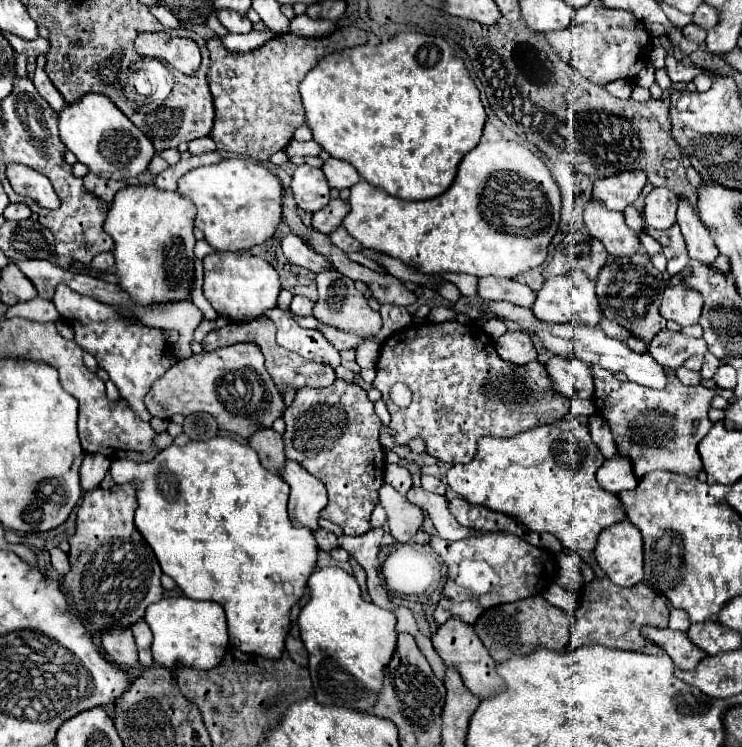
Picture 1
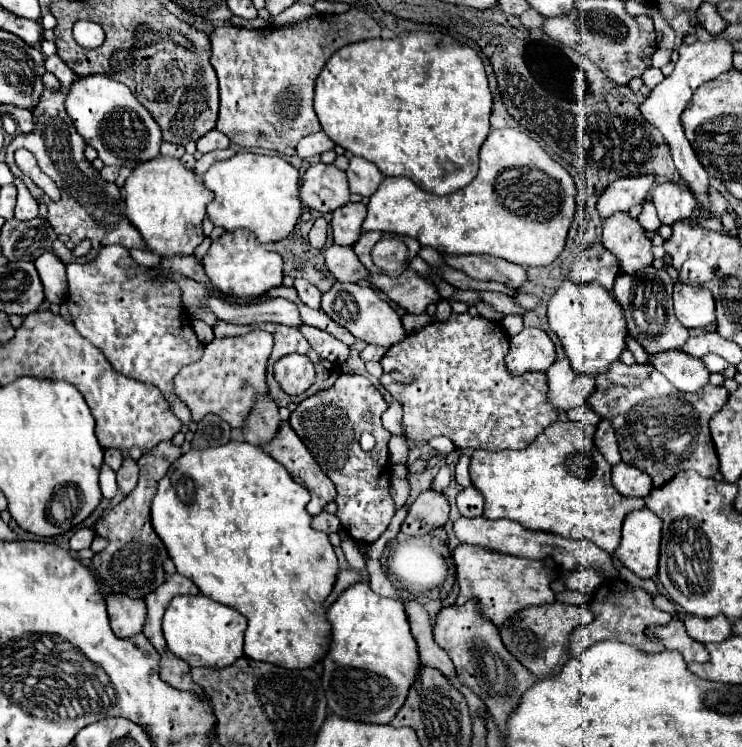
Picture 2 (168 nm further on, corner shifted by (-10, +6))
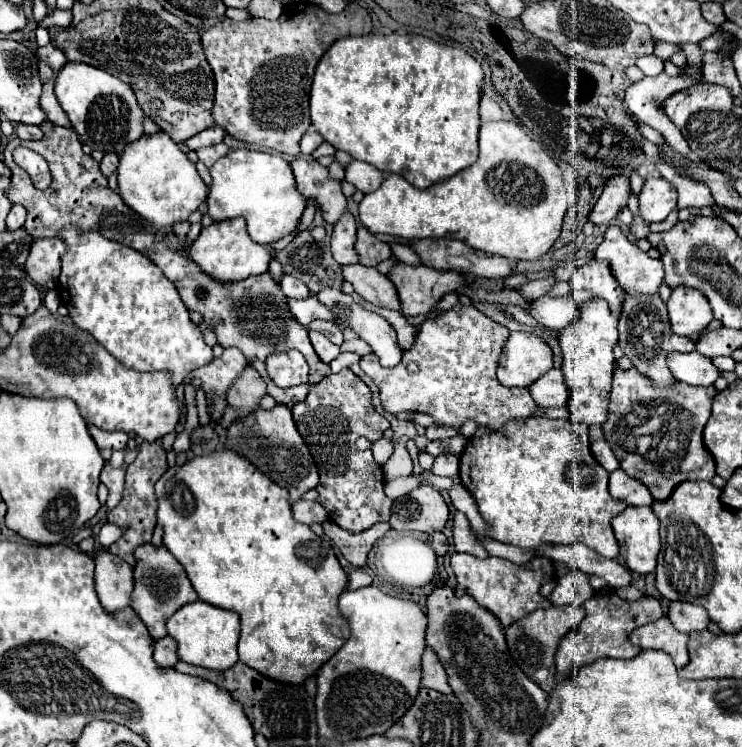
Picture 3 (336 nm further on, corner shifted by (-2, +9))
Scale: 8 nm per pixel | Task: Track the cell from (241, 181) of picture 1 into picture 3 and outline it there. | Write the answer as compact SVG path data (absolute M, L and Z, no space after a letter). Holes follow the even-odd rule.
M249 149L229 151L211 169L211 185L207 197L207 213L213 221L243 217L249 237L255 243L267 245L291 233L303 215L307 201L299 197L289 163L277 153L261 153Z

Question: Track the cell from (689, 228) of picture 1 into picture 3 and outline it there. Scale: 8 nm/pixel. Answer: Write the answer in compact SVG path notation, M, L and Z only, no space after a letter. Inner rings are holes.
M687 63L687 65L683 65L683 73L677 75L677 77L669 77L669 75L665 75L665 73L655 75L655 77L643 77L639 83L631 85L631 87L625 91L625 107L629 109L629 113L633 113L639 123L657 129L657 131L663 135L663 139L667 141L667 145L673 149L673 153L679 155L679 157L687 157L687 155L689 155L689 145L687 145L687 141L683 139L683 135L679 133L679 129L671 123L671 119L665 117L665 113L661 111L661 105L663 105L663 101L665 101L667 97L671 97L673 93L683 91L683 89L687 89L687 87L691 87L691 85L697 85L697 83L701 83L701 79L703 79L701 67L691 67L691 65Z

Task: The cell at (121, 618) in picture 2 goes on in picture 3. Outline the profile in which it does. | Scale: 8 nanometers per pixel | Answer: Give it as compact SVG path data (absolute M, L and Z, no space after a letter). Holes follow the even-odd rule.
M105 547L95 557L95 589L103 609L111 615L131 605L133 569L111 557Z

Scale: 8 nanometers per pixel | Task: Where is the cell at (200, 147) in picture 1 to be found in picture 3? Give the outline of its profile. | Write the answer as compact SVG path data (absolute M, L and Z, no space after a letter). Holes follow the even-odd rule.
M213 125L213 127L197 133L195 137L189 137L189 139L185 141L185 145L187 145L189 149L197 151L197 149L201 149L201 147L209 147L209 145L221 143L223 137L225 137L225 131L223 131L219 125Z

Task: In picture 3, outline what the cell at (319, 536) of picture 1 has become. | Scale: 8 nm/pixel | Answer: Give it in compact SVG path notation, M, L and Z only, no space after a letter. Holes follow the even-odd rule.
M299 499L297 503L293 503L293 517L299 523L313 525L313 523L323 523L327 519L327 511L317 501Z

